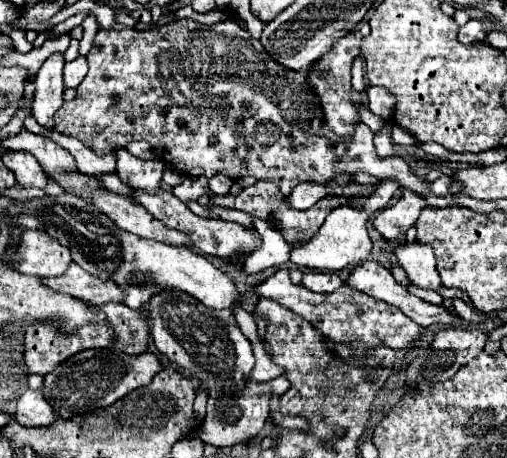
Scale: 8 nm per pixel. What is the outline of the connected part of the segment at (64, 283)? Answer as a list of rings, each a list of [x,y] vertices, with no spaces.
[[[74,262],[70,264],[70,268],[64,274],[40,278],[40,282],[44,286],[52,288],[54,292],[68,294],[72,298],[78,298],[78,300],[94,304],[94,306],[102,306],[112,300],[120,302],[120,290],[116,290],[116,286],[112,286],[112,282],[100,282],[98,278],[94,278],[92,274],[88,274]]]

